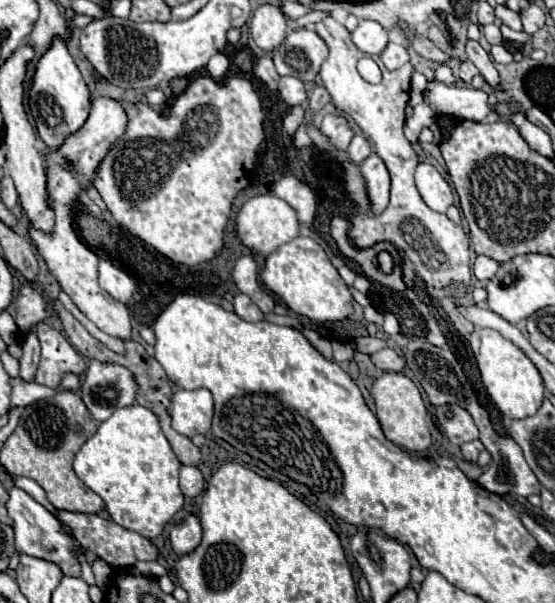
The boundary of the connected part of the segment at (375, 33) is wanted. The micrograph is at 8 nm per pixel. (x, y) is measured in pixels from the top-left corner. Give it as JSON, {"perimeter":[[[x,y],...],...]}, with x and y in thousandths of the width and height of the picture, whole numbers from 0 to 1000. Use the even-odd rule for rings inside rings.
{"perimeter":[[[650,33],[643,50],[632,53],[640,76],[661,90],[686,90],[690,80],[701,73],[697,50],[676,33]]]}

